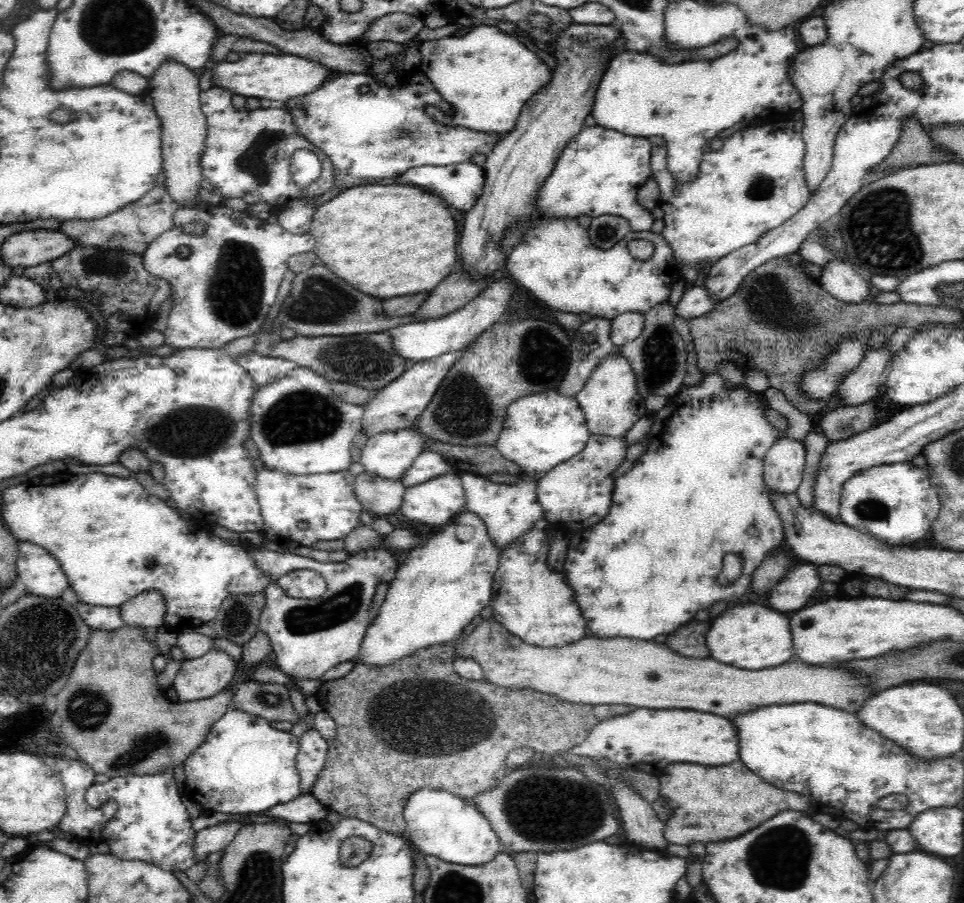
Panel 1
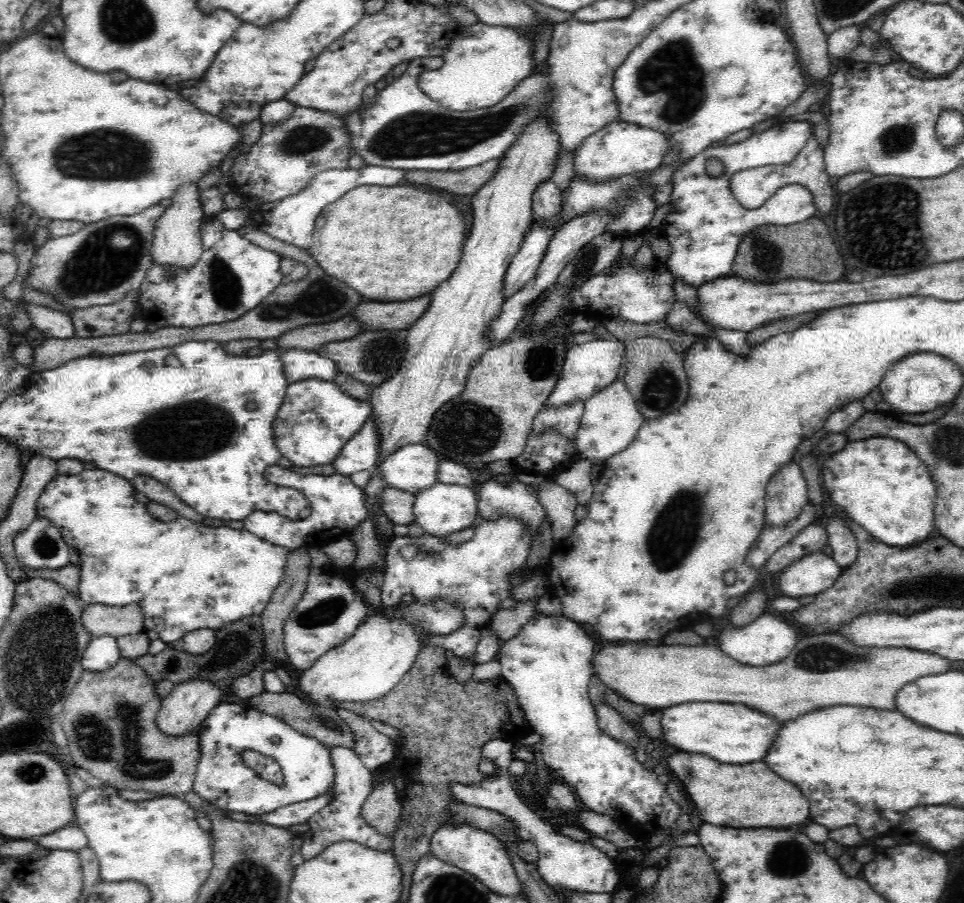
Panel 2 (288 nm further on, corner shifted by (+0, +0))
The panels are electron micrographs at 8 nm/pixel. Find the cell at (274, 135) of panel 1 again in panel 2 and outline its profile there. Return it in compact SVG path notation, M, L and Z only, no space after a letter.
M294 108L294 112L288 116L288 120L278 122L278 124L264 124L262 138L246 154L240 154L240 158L234 160L234 166L232 166L234 188L244 200L256 198L262 204L280 202L288 196L302 192L318 172L326 172L326 170L334 170L334 168L338 168L338 170L350 168L348 160L352 156L354 154L350 148L348 130L344 128L342 120L336 114L320 112L314 108Z

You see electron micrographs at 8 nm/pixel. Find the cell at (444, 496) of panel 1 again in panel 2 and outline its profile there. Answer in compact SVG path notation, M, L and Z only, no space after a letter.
M436 482L430 488L424 488L418 494L414 494L414 520L418 522L418 526L422 526L424 534L436 538L448 538L456 532L474 528L480 520L476 494L468 486Z

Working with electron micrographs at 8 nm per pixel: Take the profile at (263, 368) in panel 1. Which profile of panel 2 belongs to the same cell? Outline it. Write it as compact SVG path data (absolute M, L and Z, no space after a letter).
M278 350L278 358L282 362L282 370L288 386L300 380L326 380L334 382L338 376L336 364L316 352L306 350Z

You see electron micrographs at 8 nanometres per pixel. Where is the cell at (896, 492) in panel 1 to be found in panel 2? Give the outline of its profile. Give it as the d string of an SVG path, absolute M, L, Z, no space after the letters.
M868 438L846 444L840 452L826 458L822 468L822 484L832 500L832 506L842 510L850 520L860 524L864 532L870 532L874 540L892 548L912 548L922 544L934 530L934 500L936 490L926 466L920 462L906 444L894 438Z

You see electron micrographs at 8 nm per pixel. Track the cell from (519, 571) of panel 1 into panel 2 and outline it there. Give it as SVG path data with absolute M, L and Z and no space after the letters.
M536 612L514 638L502 642L496 660L502 664L502 676L512 684L516 692L516 700L524 712L524 720L528 722L530 732L542 736L540 752L546 768L554 770L562 780L566 780L566 784L570 784L570 788L578 796L578 804L592 814L602 814L620 822L620 826L636 834L644 844L648 844L650 836L654 836L658 830L670 828L674 832L672 840L676 842L682 834L686 834L680 832L676 824L682 808L678 808L678 804L666 794L666 786L658 782L660 776L648 772L644 764L636 760L636 750L632 750L624 742L618 742L616 738L602 734L598 728L598 712L592 706L588 694L588 686L592 680L590 664L596 650L598 646L594 648L594 642L590 640L590 634L582 628L582 624L566 618L564 614L552 618Z

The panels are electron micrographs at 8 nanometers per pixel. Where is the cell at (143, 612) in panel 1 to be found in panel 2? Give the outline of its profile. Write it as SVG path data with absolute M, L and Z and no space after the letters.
M102 604L86 606L86 610L82 612L82 626L92 638L98 636L118 638L118 636L146 632L140 606L124 606L124 608L102 606Z

